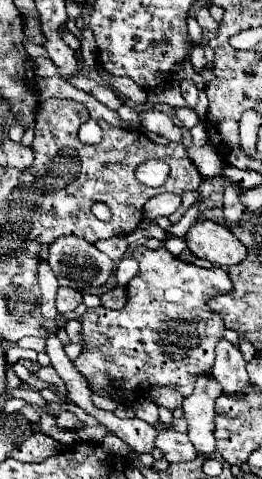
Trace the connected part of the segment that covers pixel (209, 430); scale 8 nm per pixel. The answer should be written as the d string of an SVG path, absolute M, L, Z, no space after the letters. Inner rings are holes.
M203 375L195 383L193 395L183 401L183 413L189 425L189 439L199 455L215 451L215 399L221 395L221 385L213 375Z

